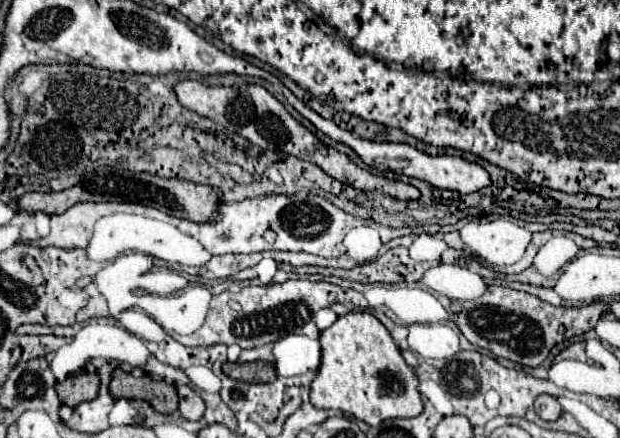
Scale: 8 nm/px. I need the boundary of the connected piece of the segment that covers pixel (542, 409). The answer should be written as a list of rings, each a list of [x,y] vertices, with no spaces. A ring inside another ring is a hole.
[[[542,394],[542,396],[536,398],[534,410],[536,410],[536,414],[538,414],[542,420],[556,420],[556,418],[560,416],[560,412],[562,412],[558,400],[552,398],[552,396],[548,396],[548,394]]]

